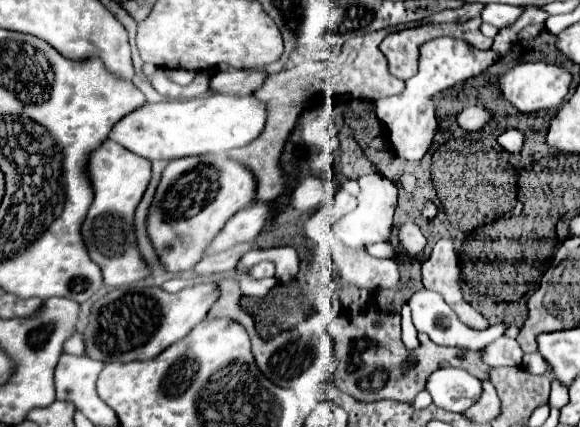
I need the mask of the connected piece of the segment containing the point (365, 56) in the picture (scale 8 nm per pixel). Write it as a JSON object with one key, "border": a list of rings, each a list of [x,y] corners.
{"border":[[[391,26],[391,28],[383,28],[379,32],[371,32],[371,34],[363,34],[359,38],[351,38],[347,42],[347,52],[343,54],[343,50],[339,52],[339,56],[331,62],[321,62],[325,64],[325,74],[329,76],[329,94],[331,96],[339,96],[339,94],[349,94],[351,98],[363,98],[363,100],[379,100],[379,98],[385,98],[385,96],[393,96],[393,94],[399,94],[403,92],[405,88],[405,82],[391,76],[389,74],[389,68],[387,68],[387,58],[383,56],[383,52],[379,50],[379,44],[381,40],[389,34],[389,32],[395,32],[397,28]]]}

